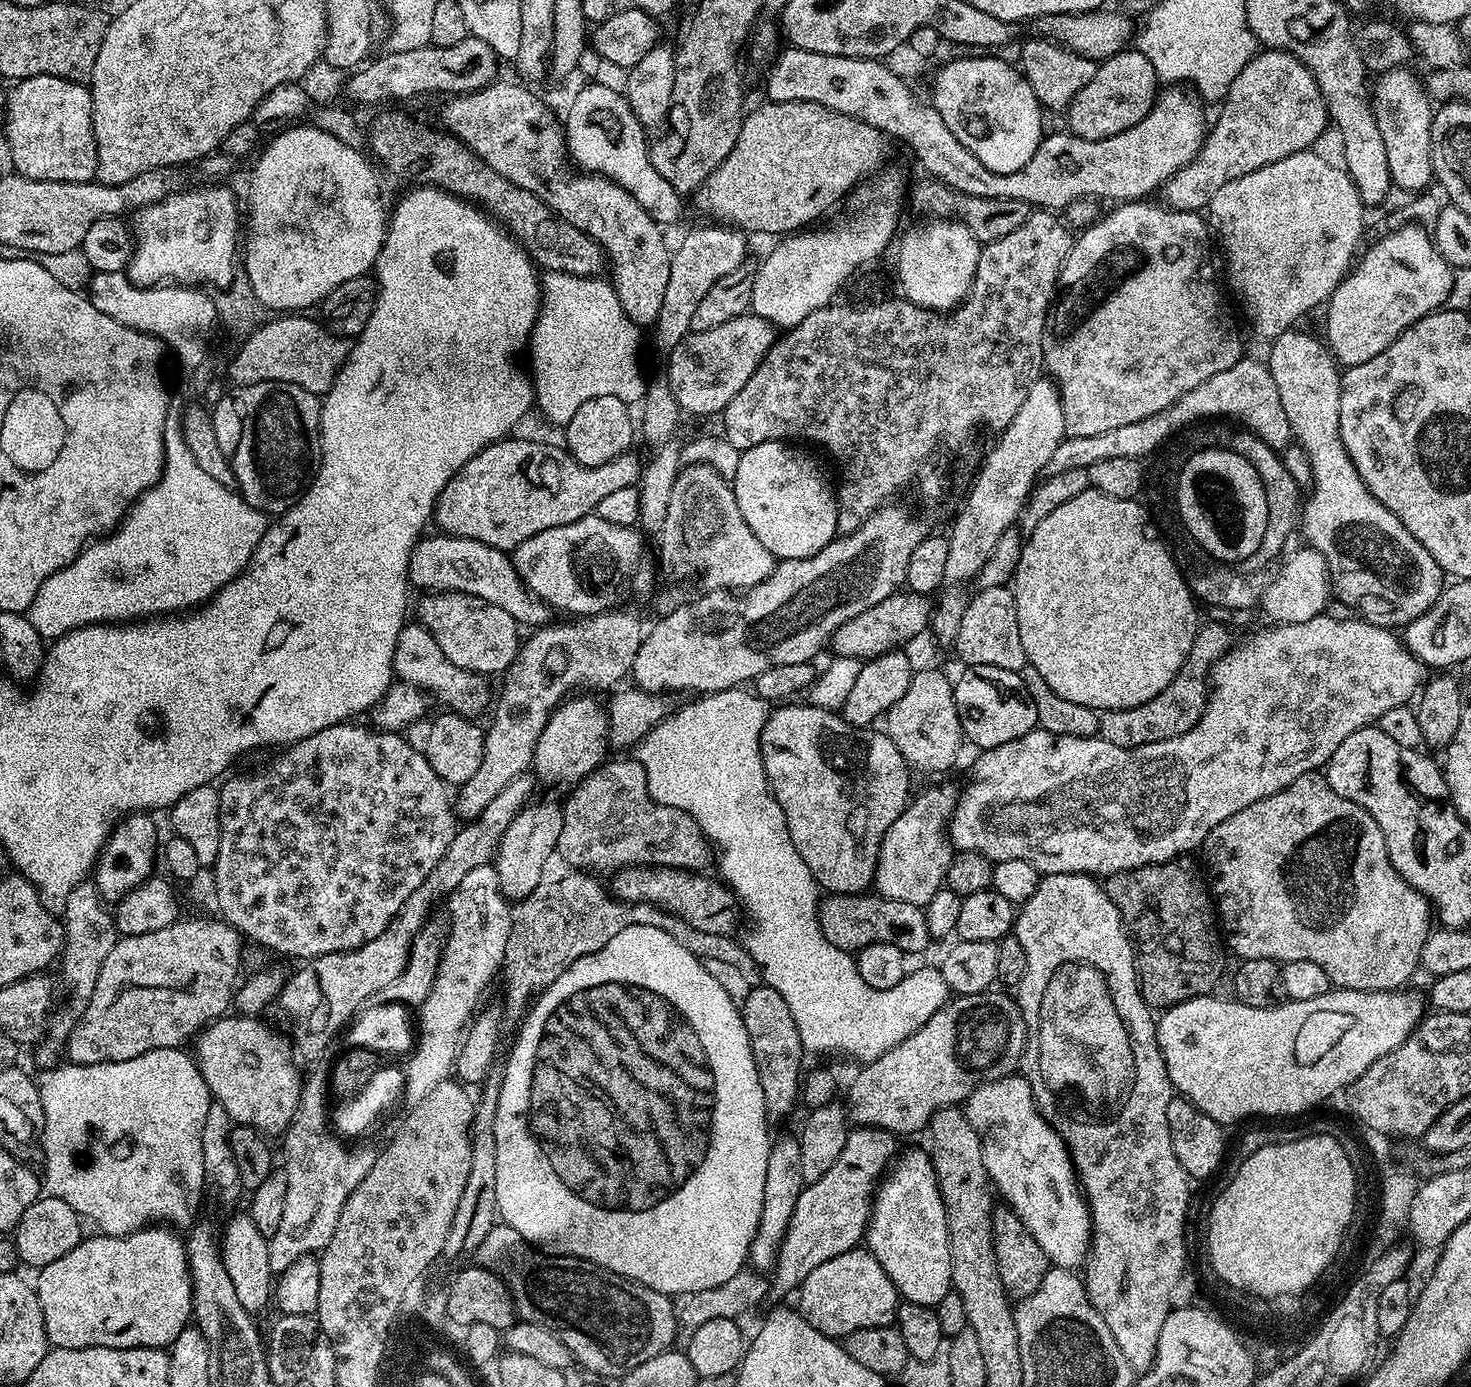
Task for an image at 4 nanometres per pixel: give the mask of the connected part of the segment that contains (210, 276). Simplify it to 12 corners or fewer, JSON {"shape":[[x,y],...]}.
{"shape":[[223,183],[131,213],[126,273],[223,290],[242,216]]}

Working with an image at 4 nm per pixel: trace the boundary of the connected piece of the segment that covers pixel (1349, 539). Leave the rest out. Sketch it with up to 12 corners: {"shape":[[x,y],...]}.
{"shape":[[1308,332],[1266,357],[1312,467],[1303,543],[1359,619],[1407,626],[1446,587],[1340,437],[1341,369]]}

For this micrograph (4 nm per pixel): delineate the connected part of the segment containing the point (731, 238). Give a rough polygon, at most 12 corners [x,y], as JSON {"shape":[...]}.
{"shape":[[692,229],[673,251],[652,326],[666,358],[714,282],[743,267],[747,235]]}

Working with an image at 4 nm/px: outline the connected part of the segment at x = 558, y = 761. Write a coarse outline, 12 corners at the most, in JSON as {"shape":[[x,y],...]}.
{"shape":[[573,695],[532,755],[537,777],[575,786],[605,763],[606,708]]}

